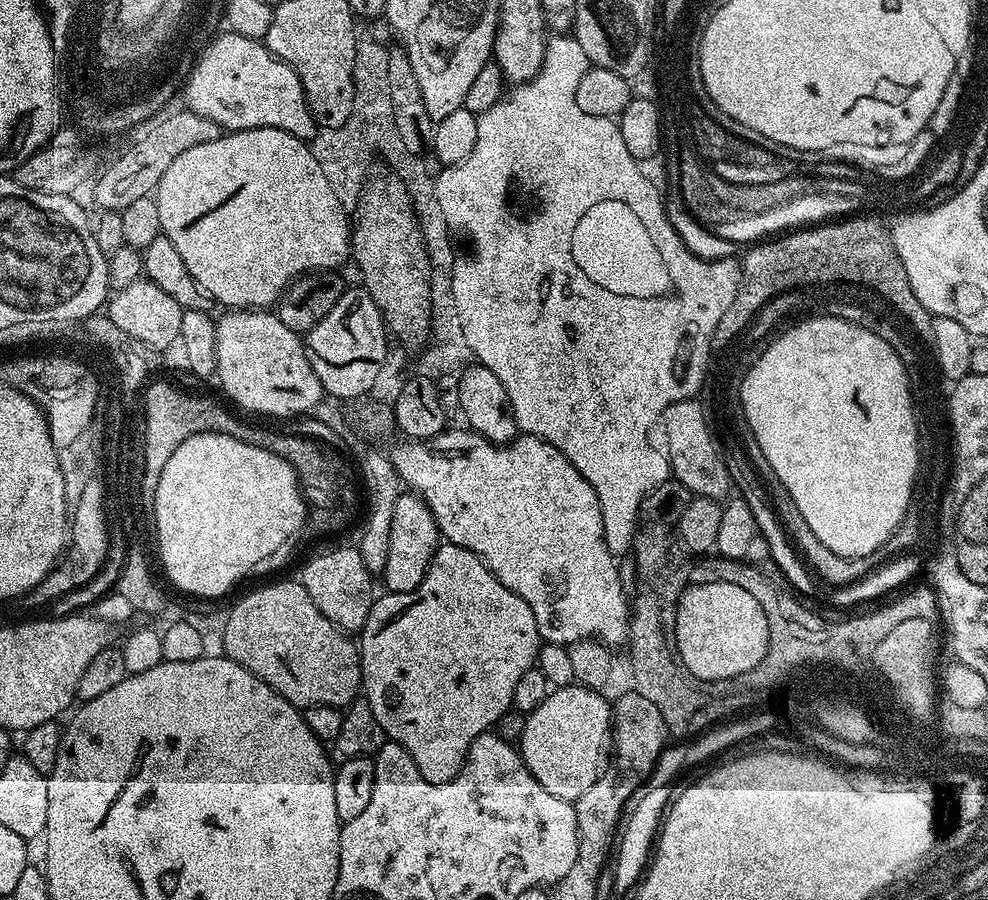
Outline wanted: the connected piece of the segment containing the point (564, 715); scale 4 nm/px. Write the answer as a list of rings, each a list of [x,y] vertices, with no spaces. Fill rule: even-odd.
[[[569,686],[549,691],[534,711],[527,713],[526,730],[519,742],[530,774],[563,800],[576,801],[601,775],[600,747],[610,732],[613,709],[599,691],[583,686]]]

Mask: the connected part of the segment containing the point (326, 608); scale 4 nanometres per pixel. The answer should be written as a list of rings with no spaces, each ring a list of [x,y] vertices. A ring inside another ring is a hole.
[[[359,547],[332,548],[329,552],[320,552],[310,557],[304,569],[298,573],[298,579],[306,594],[310,594],[314,606],[318,606],[318,610],[322,610],[322,614],[326,614],[334,626],[349,634],[359,634],[364,629],[374,599],[374,576],[366,570]]]

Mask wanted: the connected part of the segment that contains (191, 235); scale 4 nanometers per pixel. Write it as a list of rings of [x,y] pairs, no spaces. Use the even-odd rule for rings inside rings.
[[[247,128],[241,132],[221,134],[214,142],[202,142],[198,146],[190,146],[186,154],[178,154],[174,162],[162,174],[158,182],[154,199],[158,206],[158,218],[162,221],[160,231],[163,236],[174,242],[174,250],[182,254],[182,262],[186,270],[206,290],[217,305],[225,304],[228,310],[251,308],[253,310],[268,310],[279,301],[284,291],[290,287],[293,280],[301,276],[320,274],[323,268],[336,268],[350,256],[350,216],[344,213],[345,201],[334,194],[334,186],[330,186],[326,174],[322,174],[322,166],[318,166],[318,158],[314,158],[311,147],[305,141],[294,138],[294,134],[286,134],[286,130],[277,128]]]

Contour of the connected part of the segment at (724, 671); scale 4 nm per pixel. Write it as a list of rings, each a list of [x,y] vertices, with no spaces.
[[[710,582],[709,584],[693,584],[685,587],[679,593],[678,599],[674,604],[674,623],[676,625],[676,655],[684,663],[686,670],[690,670],[690,674],[694,674],[703,680],[715,680],[717,682],[732,680],[738,674],[749,672],[752,667],[758,666],[763,661],[764,655],[767,652],[767,620],[762,607],[758,606],[758,598],[754,598],[754,594],[746,594],[746,590],[742,590],[742,586],[730,586],[730,582]]]

